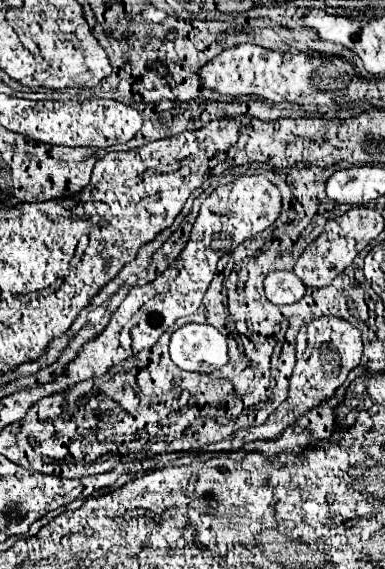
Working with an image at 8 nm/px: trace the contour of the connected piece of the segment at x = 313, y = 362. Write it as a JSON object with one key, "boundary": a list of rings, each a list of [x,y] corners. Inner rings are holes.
{"boundary":[[[323,316],[307,322],[297,334],[297,366],[289,380],[289,398],[269,416],[263,426],[255,426],[251,432],[251,442],[255,440],[277,440],[279,434],[293,426],[297,418],[313,410],[313,406],[323,404],[335,394],[335,390],[345,382],[347,374],[359,366],[363,354],[361,332],[349,322],[333,316]]]}

